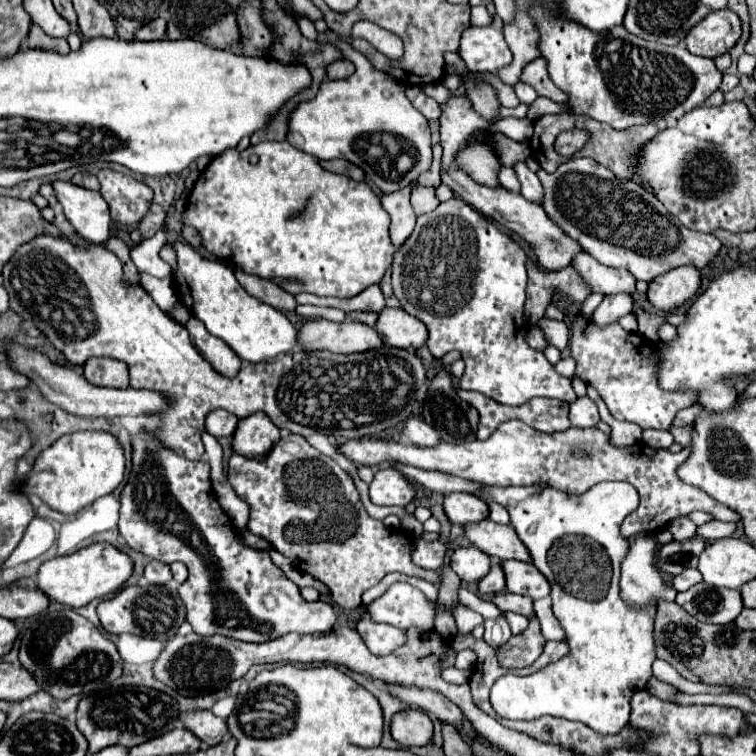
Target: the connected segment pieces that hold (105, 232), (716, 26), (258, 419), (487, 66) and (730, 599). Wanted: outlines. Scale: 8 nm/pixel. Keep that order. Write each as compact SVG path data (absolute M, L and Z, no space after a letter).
M55 181L53 187L59 203L63 205L65 217L75 231L87 241L103 245L111 237L111 219L105 199L95 191L65 181Z
M713 11L693 31L689 31L685 43L693 55L717 57L727 53L741 37L741 19L731 11Z
M253 413L239 419L233 435L233 451L243 457L263 459L279 439L279 427L265 413Z
M495 15L491 25L469 27L463 31L459 55L469 71L497 73L501 67L511 63L511 51L503 39L501 25L503 21Z
M705 581L697 583L689 591L677 593L675 599L689 615L697 617L701 623L731 623L743 609L741 593L735 589L717 589Z

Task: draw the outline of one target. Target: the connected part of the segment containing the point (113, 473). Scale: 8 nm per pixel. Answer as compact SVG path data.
M83 431L57 439L45 449L33 465L25 483L27 493L35 493L59 513L73 515L95 499L113 493L125 475L123 445L105 431Z

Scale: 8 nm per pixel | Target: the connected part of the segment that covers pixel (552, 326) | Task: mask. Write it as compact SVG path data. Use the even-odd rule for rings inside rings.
M541 319L539 327L543 327L543 331L547 335L547 341L553 347L557 347L559 351L567 349L567 343L569 343L569 327L567 327L567 323L551 321L551 319Z

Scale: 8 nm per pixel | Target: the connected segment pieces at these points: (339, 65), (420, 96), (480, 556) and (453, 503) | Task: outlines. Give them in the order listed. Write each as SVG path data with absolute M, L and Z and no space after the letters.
M343 59L343 61L335 61L327 67L327 77L329 79L347 79L349 75L353 75L353 71L355 71L353 63Z
M407 87L405 89L405 95L407 95L407 99L411 101L411 105L419 111L419 113L423 113L427 119L439 119L441 117L441 107L439 107L439 103L435 101L435 99L431 99L431 97L427 97L419 87Z
M477 547L455 549L451 557L451 569L461 577L461 581L479 581L491 569L491 557Z
M449 493L443 501L445 515L451 523L465 525L465 523L477 523L489 515L489 509L485 501L477 499L469 493Z

